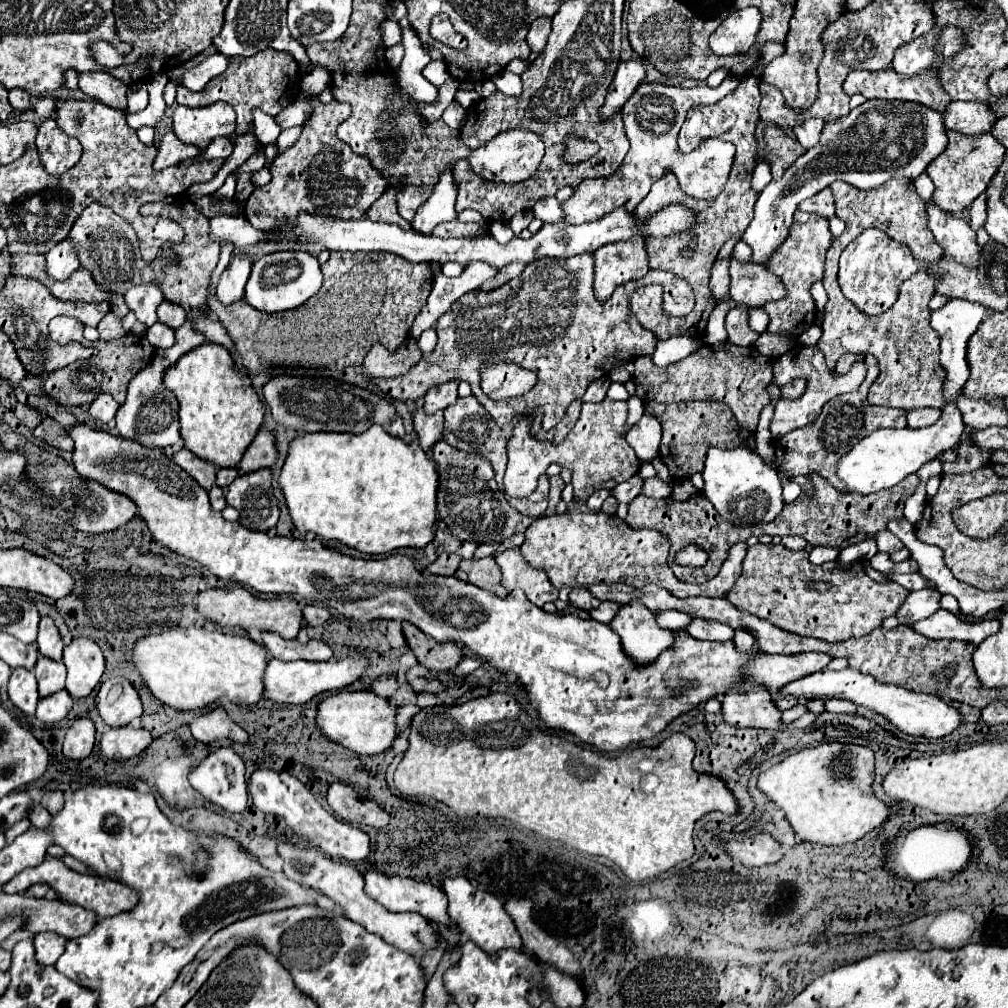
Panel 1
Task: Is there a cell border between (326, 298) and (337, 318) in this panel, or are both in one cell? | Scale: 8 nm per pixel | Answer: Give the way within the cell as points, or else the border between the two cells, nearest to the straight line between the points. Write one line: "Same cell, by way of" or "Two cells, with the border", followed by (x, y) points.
Same cell, by way of (334, 308)

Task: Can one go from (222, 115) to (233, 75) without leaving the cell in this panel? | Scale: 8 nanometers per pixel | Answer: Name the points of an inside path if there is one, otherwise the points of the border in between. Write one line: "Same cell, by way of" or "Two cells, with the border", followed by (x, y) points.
Two cells, with the border (176, 104), (190, 108), (203, 108), (204, 106), (211, 106), (216, 102), (226, 102), (226, 104), (232, 106), (237, 116), (235, 132)

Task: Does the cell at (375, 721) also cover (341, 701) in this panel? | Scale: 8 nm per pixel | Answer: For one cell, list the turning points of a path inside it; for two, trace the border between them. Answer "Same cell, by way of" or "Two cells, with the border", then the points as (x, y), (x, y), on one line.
Same cell, by way of (355, 719)

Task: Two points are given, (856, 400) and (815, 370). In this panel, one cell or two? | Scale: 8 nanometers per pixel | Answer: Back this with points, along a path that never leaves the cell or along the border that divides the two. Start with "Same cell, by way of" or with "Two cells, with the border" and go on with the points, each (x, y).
Two cells, with the border (822, 409), (830, 400), (858, 389), (858, 386), (864, 381), (867, 374)

